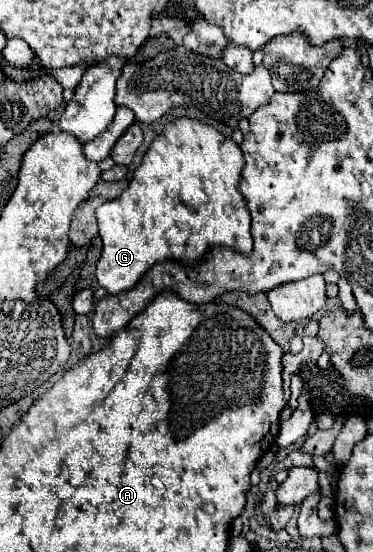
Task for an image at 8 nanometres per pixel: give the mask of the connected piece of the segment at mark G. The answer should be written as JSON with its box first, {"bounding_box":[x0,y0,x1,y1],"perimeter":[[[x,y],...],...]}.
{"bounding_box":[95,118,253,294],"perimeter":[[[179,118],[173,124],[167,124],[149,146],[143,164],[135,170],[127,190],[123,190],[121,196],[117,196],[113,202],[105,202],[97,208],[99,236],[103,240],[101,258],[95,270],[99,286],[105,288],[107,294],[119,294],[133,288],[137,280],[141,280],[141,276],[157,262],[173,260],[183,266],[197,266],[215,246],[249,254],[253,250],[249,232],[251,216],[247,200],[239,192],[243,168],[245,160],[241,156],[241,148],[215,128],[191,118]]]}

